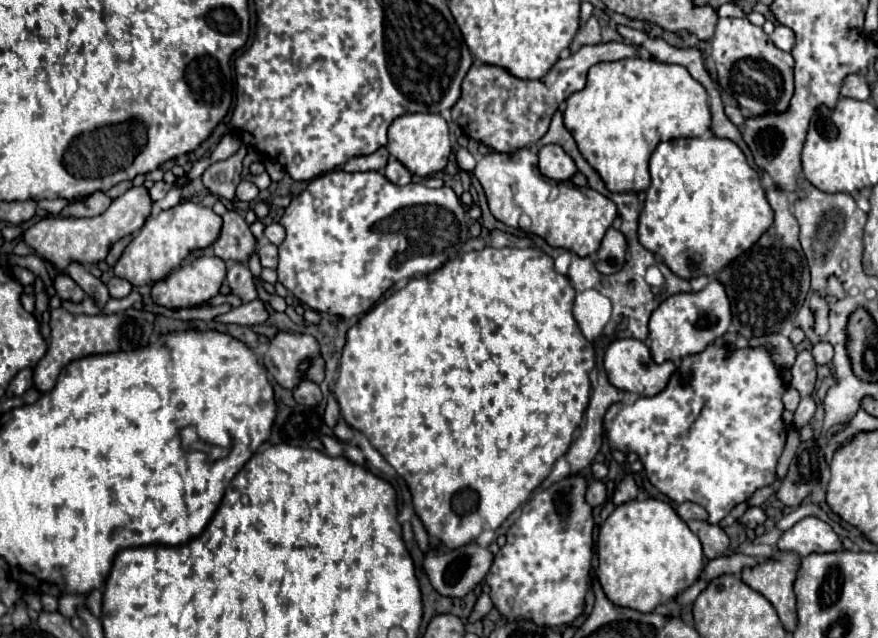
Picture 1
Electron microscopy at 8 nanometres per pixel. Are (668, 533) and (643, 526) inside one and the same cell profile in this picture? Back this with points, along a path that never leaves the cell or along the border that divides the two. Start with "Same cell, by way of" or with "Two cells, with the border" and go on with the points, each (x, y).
Same cell, by way of (657, 530)

